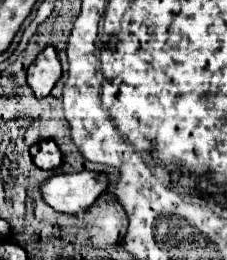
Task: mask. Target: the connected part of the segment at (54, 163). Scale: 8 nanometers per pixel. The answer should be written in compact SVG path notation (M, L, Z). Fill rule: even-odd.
M42 140L42 142L34 144L30 148L30 154L32 154L34 164L38 168L42 168L42 170L54 170L54 168L58 168L64 162L62 152L58 150L54 140Z

